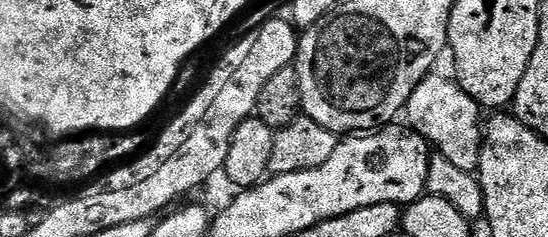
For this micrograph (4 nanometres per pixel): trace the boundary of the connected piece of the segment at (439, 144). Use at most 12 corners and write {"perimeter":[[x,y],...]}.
{"perimeter":[[427,75],[403,109],[459,170],[481,163],[483,109],[456,79]]}

